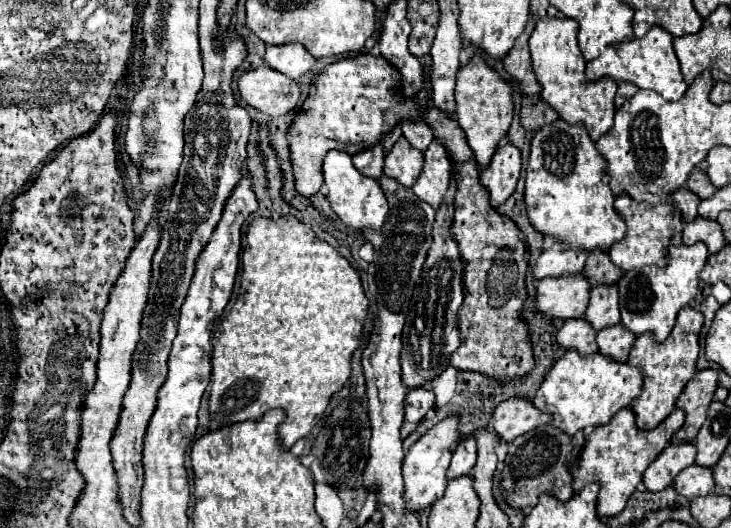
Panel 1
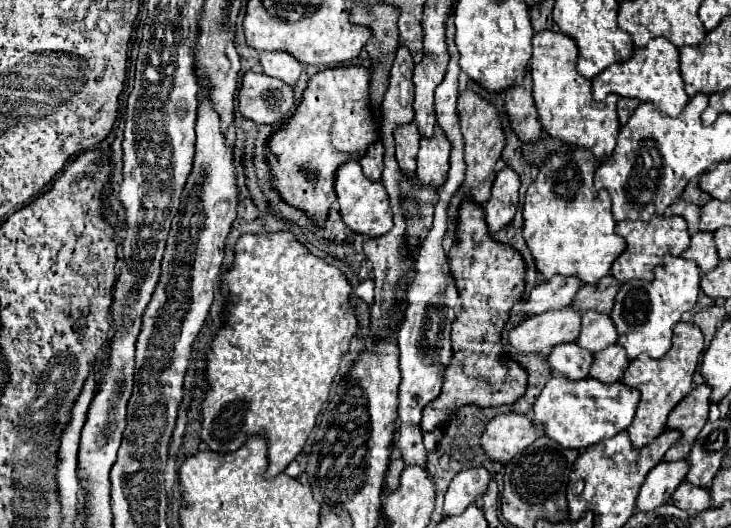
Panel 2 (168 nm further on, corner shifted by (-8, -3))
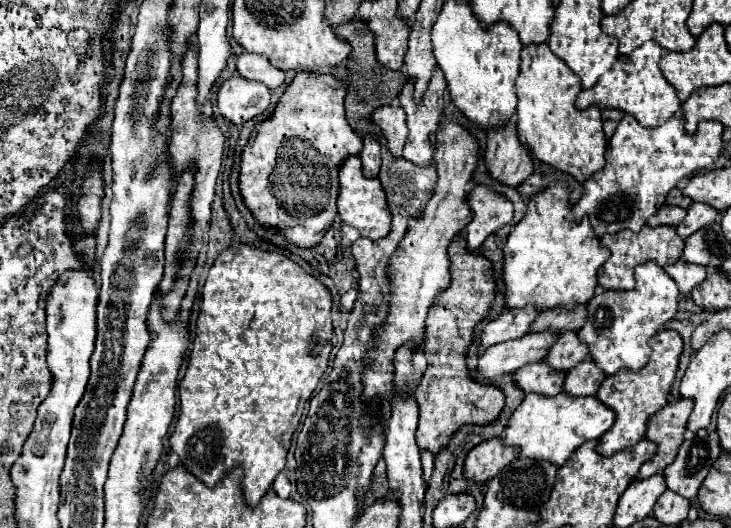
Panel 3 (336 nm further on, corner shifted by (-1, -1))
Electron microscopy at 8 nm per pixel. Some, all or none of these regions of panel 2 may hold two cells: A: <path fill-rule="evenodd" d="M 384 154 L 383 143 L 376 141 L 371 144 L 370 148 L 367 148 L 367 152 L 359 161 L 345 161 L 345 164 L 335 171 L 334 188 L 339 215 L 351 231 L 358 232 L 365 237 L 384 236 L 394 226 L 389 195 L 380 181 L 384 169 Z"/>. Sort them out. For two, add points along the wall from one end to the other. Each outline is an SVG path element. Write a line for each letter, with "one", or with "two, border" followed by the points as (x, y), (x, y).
A: two, border (358, 161), (365, 176), (379, 181)

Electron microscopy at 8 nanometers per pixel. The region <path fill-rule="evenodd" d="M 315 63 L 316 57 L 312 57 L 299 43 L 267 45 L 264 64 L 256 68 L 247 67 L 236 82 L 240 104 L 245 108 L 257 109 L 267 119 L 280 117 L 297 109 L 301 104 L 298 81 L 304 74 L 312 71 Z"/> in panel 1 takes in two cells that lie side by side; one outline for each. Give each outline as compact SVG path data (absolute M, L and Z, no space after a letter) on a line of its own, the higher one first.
M299 43L267 45L265 49L264 64L294 81L310 73L315 63L316 57L312 57Z
M266 64L247 67L236 84L240 104L257 109L267 119L286 115L301 104L298 81L270 69Z

